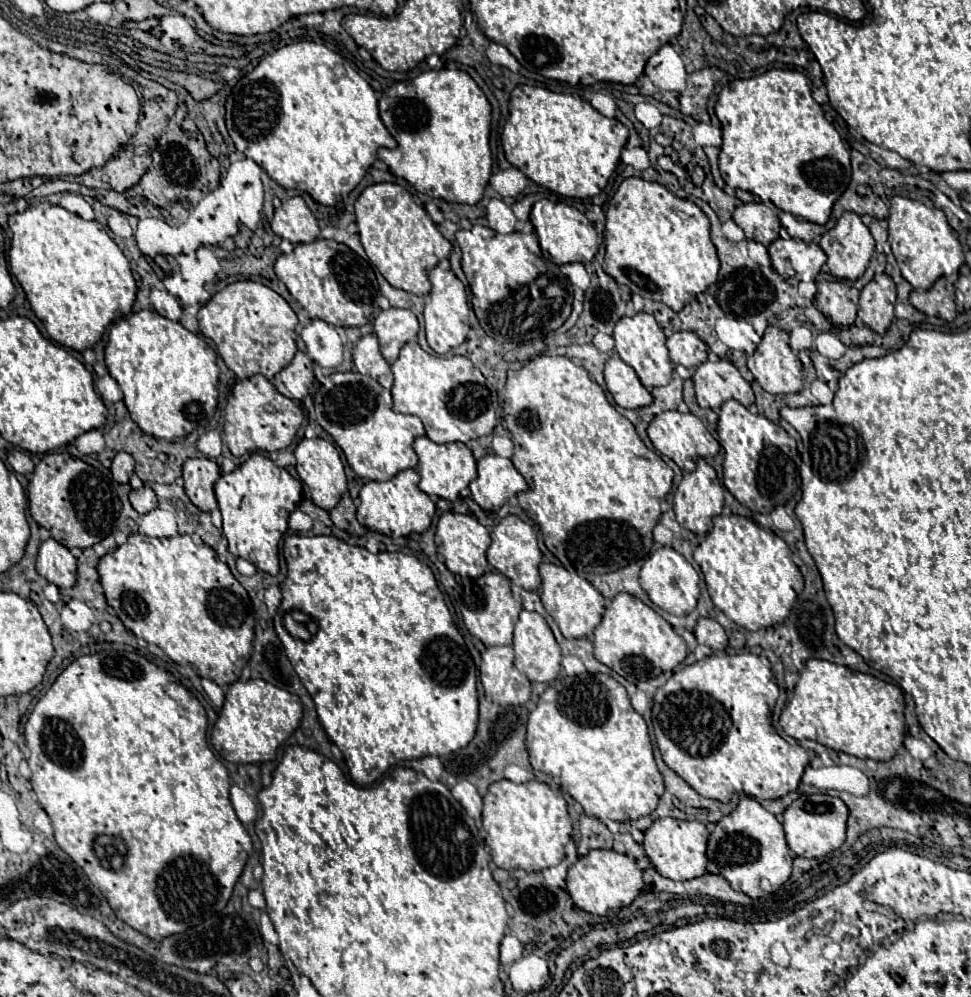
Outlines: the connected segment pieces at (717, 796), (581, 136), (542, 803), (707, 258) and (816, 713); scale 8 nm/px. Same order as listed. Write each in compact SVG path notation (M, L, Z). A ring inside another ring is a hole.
M713 654L701 662L677 670L667 684L657 688L653 698L653 728L657 746L665 764L675 770L703 798L729 802L733 794L745 794L757 800L775 800L795 792L809 754L799 744L785 742L771 724L771 711L779 696L779 687L771 680L767 658L741 654Z
M521 84L511 92L509 112L511 116L503 128L501 144L507 160L515 168L519 168L527 178L569 198L591 198L591 196L597 196L607 186L607 180L617 168L621 150L629 136L629 130L621 122L603 116L589 102L577 96L557 94L557 92L537 88L537 86L527 86L527 84Z
M499 780L489 786L483 802L483 828L487 832L485 844L491 848L493 862L499 868L541 872L565 858L565 844L571 840L573 826L567 812L567 802L557 788L537 780L527 784Z
M641 178L623 180L611 198L605 222L605 250L603 270L617 284L627 286L633 294L643 298L663 302L675 312L683 310L683 306L689 304L697 294L705 292L717 280L719 272L717 250L709 238L709 220L701 208L691 200L673 196L659 182L647 182Z
M807 660L793 698L781 712L781 728L795 740L815 740L857 758L891 760L905 738L903 692L891 682L827 660Z

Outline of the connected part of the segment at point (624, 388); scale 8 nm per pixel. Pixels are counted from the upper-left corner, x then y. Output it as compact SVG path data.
M611 356L605 364L605 382L607 382L607 390L613 394L613 400L621 408L635 410L649 406L653 402L651 392L639 382L635 370L617 356Z

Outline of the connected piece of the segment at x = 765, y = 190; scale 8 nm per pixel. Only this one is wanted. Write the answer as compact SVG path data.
M773 68L761 76L735 80L721 90L715 114L723 130L719 170L731 188L747 190L762 202L769 201L777 208L815 224L825 224L829 220L835 200L847 188L851 162L839 132L832 122L827 122L822 106L813 100L805 74L794 69Z

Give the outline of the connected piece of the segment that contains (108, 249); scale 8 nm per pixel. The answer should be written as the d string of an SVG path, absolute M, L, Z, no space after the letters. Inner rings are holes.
M31 206L21 214L9 216L8 224L12 232L8 254L10 272L19 280L35 316L45 324L51 340L83 352L101 340L109 324L131 314L137 284L133 280L129 260L99 222L87 222L61 206Z

